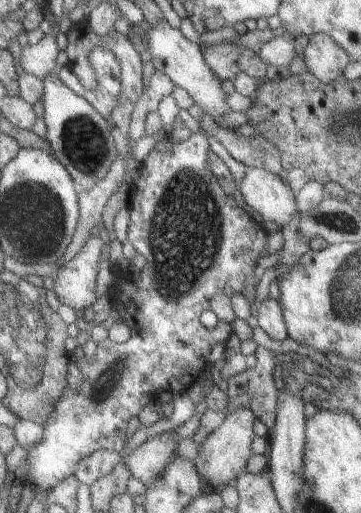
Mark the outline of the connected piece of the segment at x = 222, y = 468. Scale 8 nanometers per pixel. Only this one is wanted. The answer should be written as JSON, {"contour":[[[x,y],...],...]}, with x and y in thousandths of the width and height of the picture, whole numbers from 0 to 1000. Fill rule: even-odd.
{"contour":[[[670,793],[643,803],[623,823],[584,844],[551,869],[551,885],[540,897],[573,955],[596,955],[634,942],[651,943],[668,922],[684,922],[690,897],[701,889],[706,862],[706,823],[715,811],[695,793]]]}

